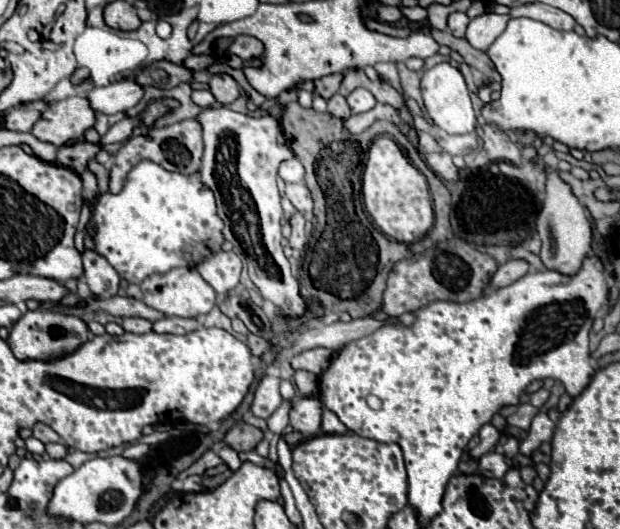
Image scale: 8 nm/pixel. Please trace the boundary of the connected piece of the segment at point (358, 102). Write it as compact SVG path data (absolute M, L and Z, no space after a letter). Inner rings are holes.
M355 89L349 97L347 97L347 103L351 107L353 113L365 113L365 111L371 111L375 107L375 97L367 91L367 89Z

